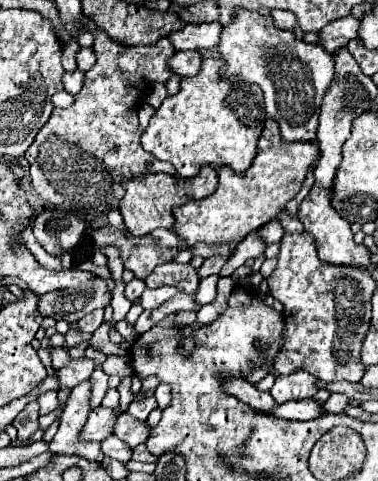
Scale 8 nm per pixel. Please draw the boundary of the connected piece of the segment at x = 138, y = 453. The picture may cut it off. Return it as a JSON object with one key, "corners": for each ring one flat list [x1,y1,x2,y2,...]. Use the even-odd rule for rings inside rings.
{"corners":[[140,444,138,448,132,448,132,460,138,460,138,462,156,462,158,458,154,454,150,454,144,444]]}

